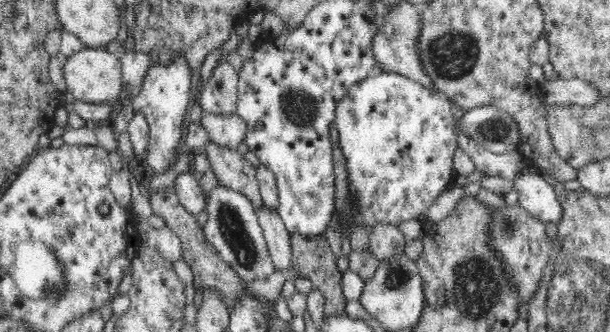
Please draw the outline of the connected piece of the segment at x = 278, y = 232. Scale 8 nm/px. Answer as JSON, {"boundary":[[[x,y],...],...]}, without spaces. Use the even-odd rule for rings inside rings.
{"boundary":[[[261,205],[258,209],[258,222],[263,228],[264,239],[274,268],[279,274],[281,271],[291,269],[293,267],[291,239],[277,209]]]}

